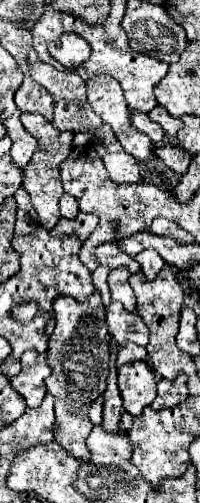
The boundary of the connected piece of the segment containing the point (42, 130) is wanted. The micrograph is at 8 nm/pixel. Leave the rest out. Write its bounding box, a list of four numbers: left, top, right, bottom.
[22,114,72,230]

